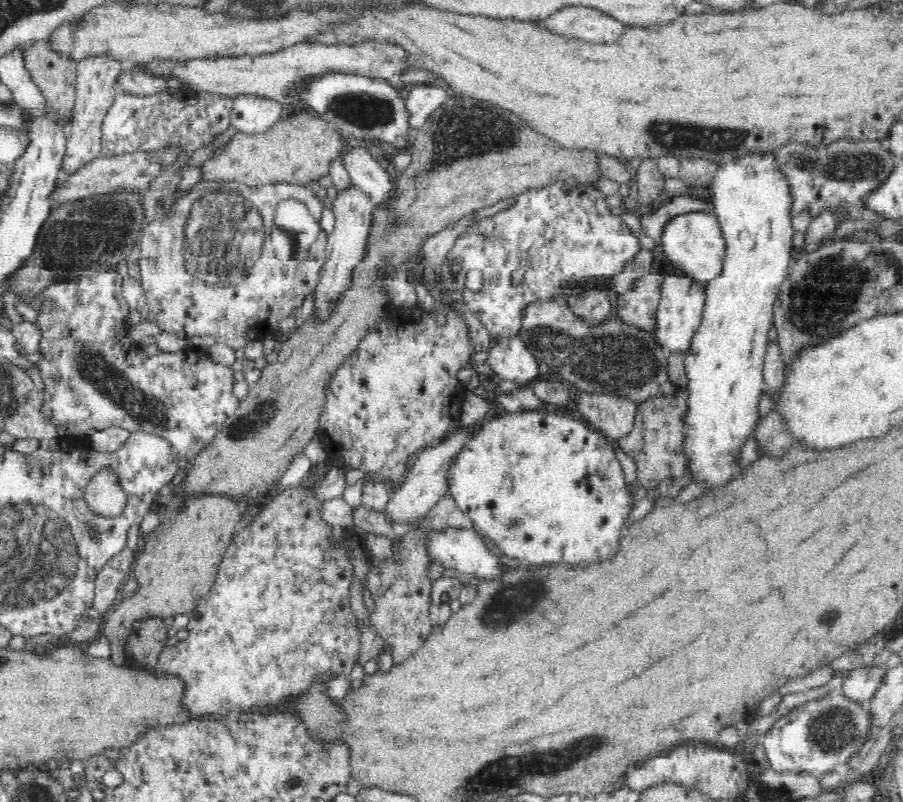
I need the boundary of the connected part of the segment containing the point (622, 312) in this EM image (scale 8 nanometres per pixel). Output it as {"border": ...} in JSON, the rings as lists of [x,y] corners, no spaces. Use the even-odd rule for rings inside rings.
{"border":[[[649,273],[636,280],[634,288],[614,297],[614,314],[628,324],[645,331],[656,330],[657,311],[665,276]]]}

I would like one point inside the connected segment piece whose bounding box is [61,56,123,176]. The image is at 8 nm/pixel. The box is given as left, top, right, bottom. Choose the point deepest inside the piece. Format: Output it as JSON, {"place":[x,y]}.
{"place":[96,77]}

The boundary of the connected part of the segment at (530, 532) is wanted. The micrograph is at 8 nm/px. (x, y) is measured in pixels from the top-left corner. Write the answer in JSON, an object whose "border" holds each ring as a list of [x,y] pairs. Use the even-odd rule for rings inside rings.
{"border":[[[523,410],[506,413],[498,420],[490,422],[485,420],[479,429],[476,428],[476,433],[472,436],[472,440],[464,446],[464,450],[456,456],[448,475],[450,475],[448,493],[454,496],[458,507],[474,521],[479,535],[484,537],[498,554],[514,558],[514,560],[526,560],[538,567],[543,567],[545,564],[546,567],[557,565],[564,568],[588,568],[588,566],[600,566],[604,562],[616,559],[623,550],[622,538],[626,536],[628,526],[630,526],[630,514],[632,514],[632,507],[635,504],[632,499],[634,489],[631,484],[626,482],[624,469],[613,449],[613,442],[569,411]]]}

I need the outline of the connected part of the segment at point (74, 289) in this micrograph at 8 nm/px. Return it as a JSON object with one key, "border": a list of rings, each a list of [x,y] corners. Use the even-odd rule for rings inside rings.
{"border":[[[108,270],[108,272],[100,272],[100,274],[92,274],[92,276],[71,276],[66,278],[64,282],[52,282],[50,286],[42,288],[38,294],[34,296],[19,296],[17,300],[32,307],[38,316],[33,325],[38,328],[40,333],[40,342],[38,342],[37,353],[42,355],[38,360],[39,373],[44,382],[44,392],[42,392],[42,404],[40,404],[41,412],[48,422],[55,426],[62,426],[70,436],[81,438],[86,430],[95,429],[98,431],[108,427],[122,427],[124,429],[134,431],[144,431],[150,434],[160,435],[172,443],[172,447],[178,451],[178,456],[189,460],[190,462],[199,456],[200,452],[204,452],[204,448],[209,446],[215,440],[216,434],[220,432],[220,428],[230,420],[235,411],[241,406],[240,400],[234,396],[234,369],[212,360],[204,352],[195,351],[185,348],[174,354],[170,352],[160,351],[154,356],[145,356],[141,353],[140,344],[128,338],[130,332],[130,323],[128,323],[128,310],[131,310],[122,295],[122,272],[118,270]],[[50,302],[48,308],[44,308],[44,304]]]}

